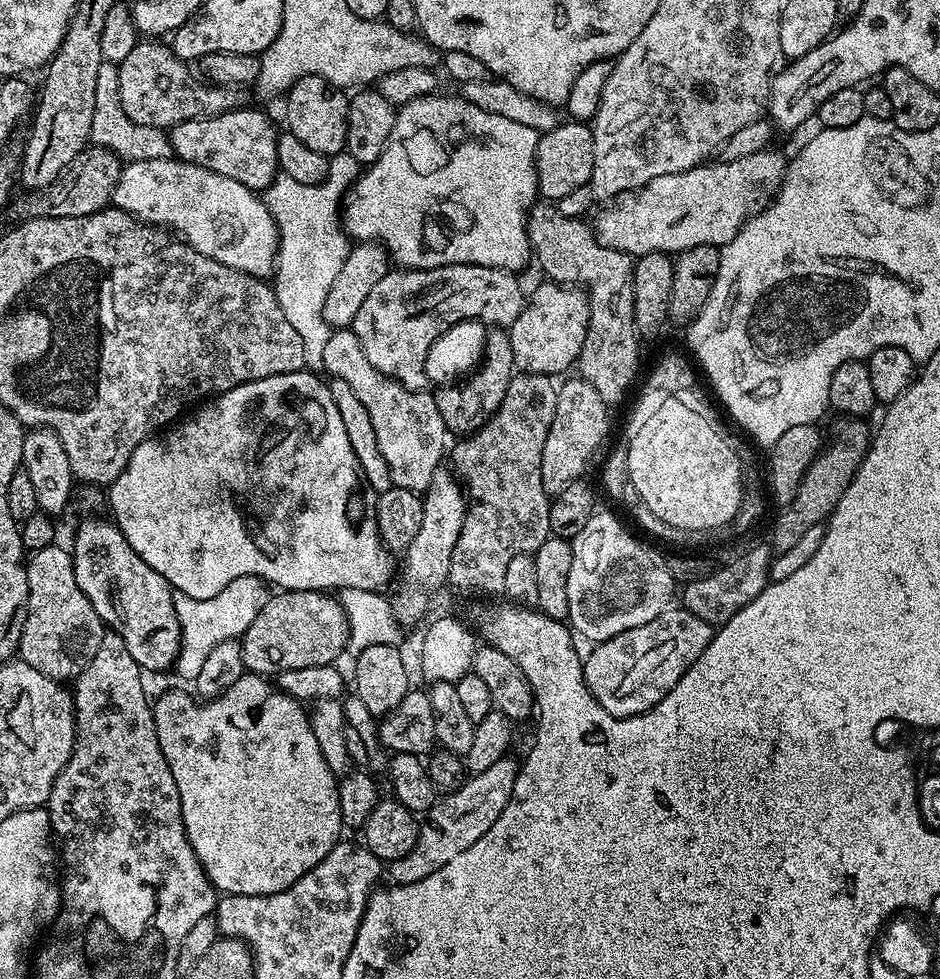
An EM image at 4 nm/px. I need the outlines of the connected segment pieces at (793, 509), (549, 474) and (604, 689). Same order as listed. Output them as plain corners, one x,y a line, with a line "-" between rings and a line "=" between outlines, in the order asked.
846,418
838,422
840,423
834,424
830,430
837,436
838,442
836,448
832,448
832,456
828,456
828,460
832,460
836,468
816,468
816,472
807,468
794,498
778,510
780,512
772,526
773,545
771,544
771,547
775,553
790,550
795,544
798,544
807,530
823,523
831,515
841,500
842,494
845,493
846,486
851,482
853,474
857,472
860,464
868,455
870,430
868,432
863,425
864,422
856,418
=
573,378
559,385
554,422
548,428
546,446
542,446
542,486
549,497
566,490
566,486
585,475
588,463
608,440
608,412
610,405
602,402
598,390
588,380
=
669,606
654,622
646,622
646,626
638,626
634,630
626,630
609,640
599,641
596,648
583,661
584,681
590,694
612,716
641,716
643,712
649,712
686,674
690,666
710,646
714,635
713,625
707,624
702,618
690,614
683,606

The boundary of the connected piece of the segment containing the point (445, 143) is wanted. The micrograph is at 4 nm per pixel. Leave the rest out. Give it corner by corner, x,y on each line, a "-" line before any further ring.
433,94
414,98
408,104
399,105
394,122
394,130
390,130
390,138
382,150
382,154
373,164
361,171
360,179
345,195
342,201
342,227
353,241
377,241
387,249
391,263
401,269
441,268
444,264
473,264
474,266
490,266
503,268
506,272
519,273
519,268
530,264
530,251
527,240
527,220
529,209
538,200
536,187
536,151
541,133
530,130
530,126
522,126
522,122
514,122
511,118
501,118
498,114
486,114
486,110
478,110
478,106
468,103
463,95
440,96

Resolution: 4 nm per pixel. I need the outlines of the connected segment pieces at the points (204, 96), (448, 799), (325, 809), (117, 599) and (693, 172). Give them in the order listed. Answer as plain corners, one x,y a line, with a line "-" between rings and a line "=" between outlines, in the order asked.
152,38
137,42
118,67
118,98
126,118
135,124
170,130
175,124
217,116
242,104
237,89
219,88
217,84
205,82
185,61
173,54
167,43
=
506,755
490,770
484,770
469,775
461,783
460,787
441,795
437,799
435,806
423,817
420,826
420,837
410,850
410,854
401,860
391,861
387,865
386,872
392,875
390,878
392,884
409,884
418,882
446,866
457,856
462,854
462,850
470,850
494,822
502,814
502,810
508,804
508,799
512,797
512,788
516,785
516,774
518,771
517,761
512,761
511,755
=
245,674
242,678
238,678
238,682
234,682
234,686
230,686
230,690
226,690
214,700
204,700
194,698
191,691
188,692
164,692
160,697
155,697
152,704
152,717
154,718
154,726
158,734
158,746
162,750
162,754
166,758
166,762
170,766
170,774
174,774
174,782
178,786
178,798
180,799
180,809
182,810
182,818
184,819
184,829
188,831
188,841
194,850
194,854
199,858
201,866
205,872
208,873
210,882
215,886
217,893
227,894
230,896
265,896
266,894
278,894
284,892
290,886
294,886
294,882
298,882
298,878
305,876
314,866
318,866
318,862
322,862
322,858
326,858
326,854
330,854
330,850
341,839
342,821
340,818
340,807
338,806
338,790
336,785
338,783
337,773
330,770
330,766
326,764
326,758
322,758
322,750
318,746
318,738
314,738
314,730
312,729
312,722
309,713
306,711
305,705
288,696
285,692
278,691
275,683
271,679
255,674
=
111,519
84,520
76,528
76,541
70,544
74,578
78,578
78,586
82,586
82,594
90,598
90,606
99,614
100,620
111,631
119,634
126,642
126,650
134,657
134,662
145,673
164,672
176,663
176,656
180,653
180,623
178,614
174,610
174,589
126,542
122,530
=
772,151
749,154
737,160
721,159
720,164
709,162
685,172
654,178
644,188
619,197
615,206
605,207
608,209
594,223
598,242
633,258
651,252
679,254
694,246
728,244
750,216
757,216
766,207
762,197
744,192
744,188
751,186
752,176
764,172
760,192
767,198
775,197
784,181
786,156
784,160
782,153

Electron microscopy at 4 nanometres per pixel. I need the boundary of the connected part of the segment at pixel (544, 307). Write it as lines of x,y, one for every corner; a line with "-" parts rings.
543,282
537,286
527,297
522,314
510,325
507,325
510,350
514,350
514,362
521,373
530,376
559,377
559,372
564,372
568,367
575,365
580,358
582,342
586,342
586,330
590,322
590,306
588,297
579,287
565,286

